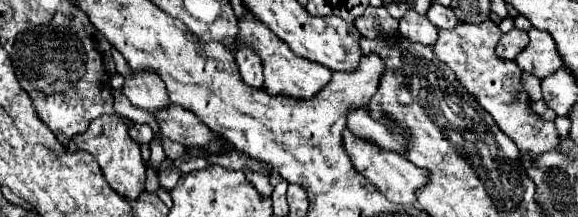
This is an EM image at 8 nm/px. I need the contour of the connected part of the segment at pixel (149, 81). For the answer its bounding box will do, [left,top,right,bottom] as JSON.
[123,71,171,113]

